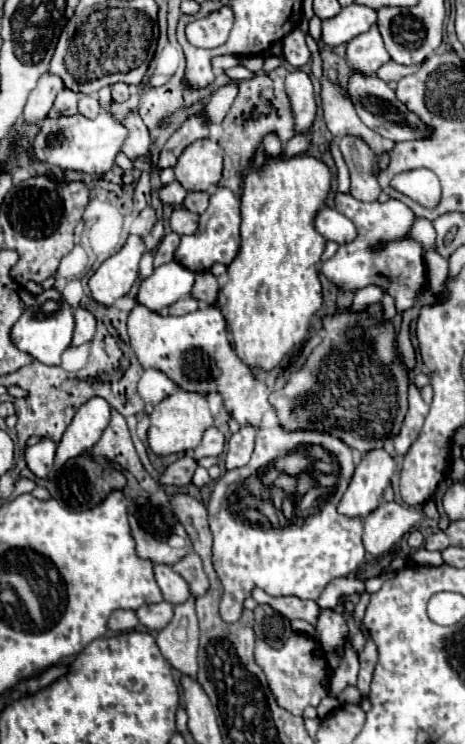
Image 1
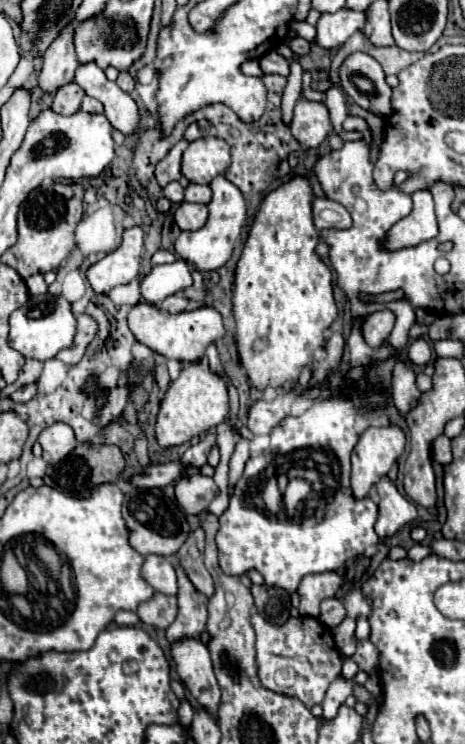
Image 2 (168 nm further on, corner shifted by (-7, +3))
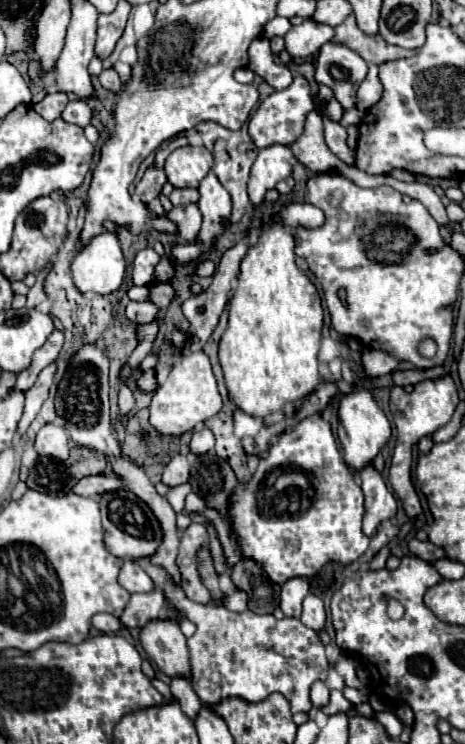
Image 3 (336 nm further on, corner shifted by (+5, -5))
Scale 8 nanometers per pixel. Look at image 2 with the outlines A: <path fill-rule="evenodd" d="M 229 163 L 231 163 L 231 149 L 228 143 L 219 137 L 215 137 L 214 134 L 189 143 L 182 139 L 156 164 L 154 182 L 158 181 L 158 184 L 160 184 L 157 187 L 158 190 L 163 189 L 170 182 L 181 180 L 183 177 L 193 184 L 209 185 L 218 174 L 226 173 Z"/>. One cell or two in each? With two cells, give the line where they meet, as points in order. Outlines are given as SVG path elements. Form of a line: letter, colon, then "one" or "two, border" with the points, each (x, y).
A: two, border (188, 143), (183, 149), (180, 161), (180, 172), (183, 176)

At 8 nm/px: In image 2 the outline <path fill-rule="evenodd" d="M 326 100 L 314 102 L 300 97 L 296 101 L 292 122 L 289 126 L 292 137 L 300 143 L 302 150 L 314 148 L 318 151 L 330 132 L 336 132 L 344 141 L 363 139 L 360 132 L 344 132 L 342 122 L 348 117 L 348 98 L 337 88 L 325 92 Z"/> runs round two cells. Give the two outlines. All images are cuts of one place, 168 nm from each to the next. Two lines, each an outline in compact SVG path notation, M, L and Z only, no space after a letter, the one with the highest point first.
M333 88L328 89L325 94L326 100L323 104L326 105L326 109L328 109L330 120L333 125L333 131L340 135L344 141L363 139L363 134L360 132L344 132L344 130L342 130L342 122L344 122L344 119L346 119L349 115L347 109L349 100L346 98L343 91Z
M303 97L296 101L289 128L292 137L296 138L304 151L306 148L318 151L328 134L333 132L326 105Z

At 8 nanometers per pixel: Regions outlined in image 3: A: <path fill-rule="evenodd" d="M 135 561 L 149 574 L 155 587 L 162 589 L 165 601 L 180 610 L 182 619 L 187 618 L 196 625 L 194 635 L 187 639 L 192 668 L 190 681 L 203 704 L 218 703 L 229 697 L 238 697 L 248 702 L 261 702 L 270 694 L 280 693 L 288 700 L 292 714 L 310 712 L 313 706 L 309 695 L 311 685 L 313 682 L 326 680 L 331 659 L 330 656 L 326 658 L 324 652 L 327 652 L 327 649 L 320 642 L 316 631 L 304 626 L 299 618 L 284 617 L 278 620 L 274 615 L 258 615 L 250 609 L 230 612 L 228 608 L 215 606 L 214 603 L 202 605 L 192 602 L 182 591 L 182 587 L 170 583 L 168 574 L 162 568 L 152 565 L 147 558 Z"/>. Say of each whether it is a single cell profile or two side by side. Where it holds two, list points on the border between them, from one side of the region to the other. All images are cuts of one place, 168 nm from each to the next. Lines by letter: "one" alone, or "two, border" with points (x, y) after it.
A: one

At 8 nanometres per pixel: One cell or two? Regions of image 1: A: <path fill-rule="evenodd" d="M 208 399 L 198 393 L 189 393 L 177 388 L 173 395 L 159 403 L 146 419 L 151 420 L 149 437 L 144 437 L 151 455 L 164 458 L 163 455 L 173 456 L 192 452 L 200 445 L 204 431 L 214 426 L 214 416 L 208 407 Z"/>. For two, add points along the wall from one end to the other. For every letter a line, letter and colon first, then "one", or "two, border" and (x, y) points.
A: one

